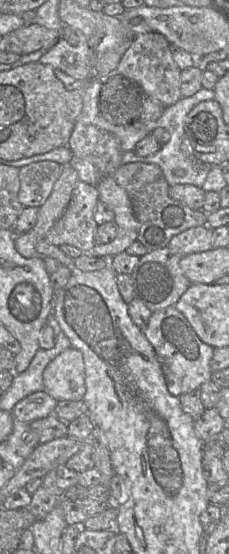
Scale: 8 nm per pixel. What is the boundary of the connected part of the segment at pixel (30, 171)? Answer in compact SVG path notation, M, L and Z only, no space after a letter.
M38 161L19 168L19 201L24 207L43 205L62 172L62 165L53 161Z

